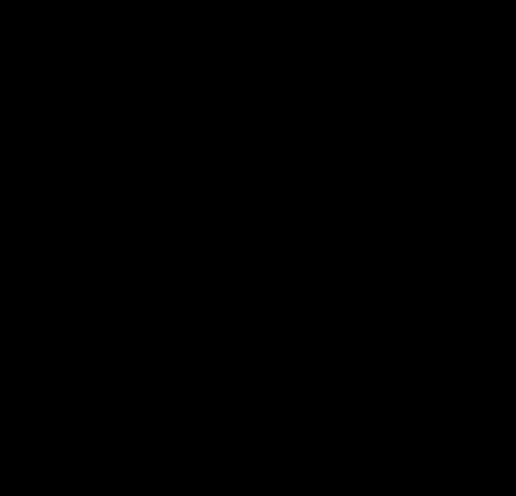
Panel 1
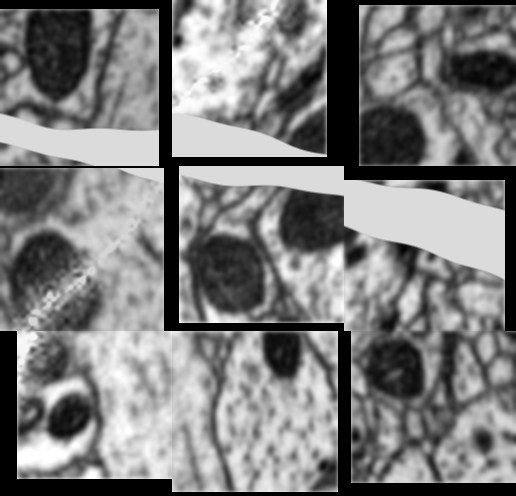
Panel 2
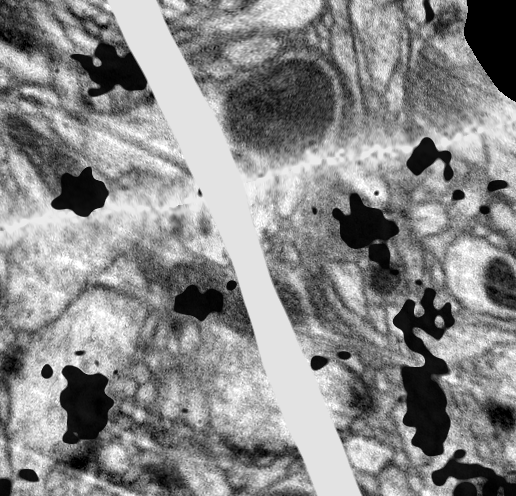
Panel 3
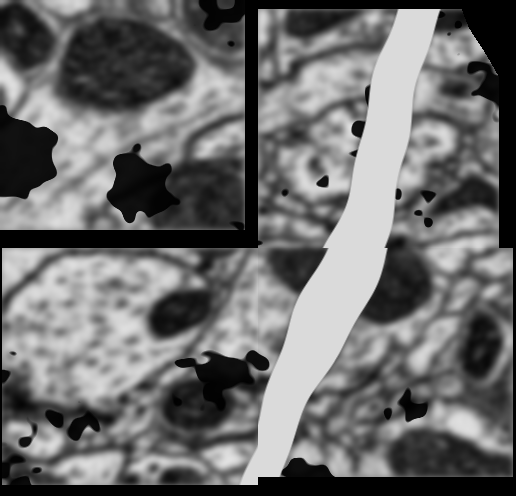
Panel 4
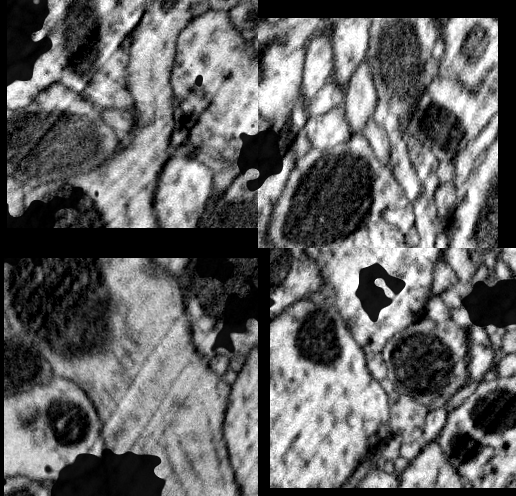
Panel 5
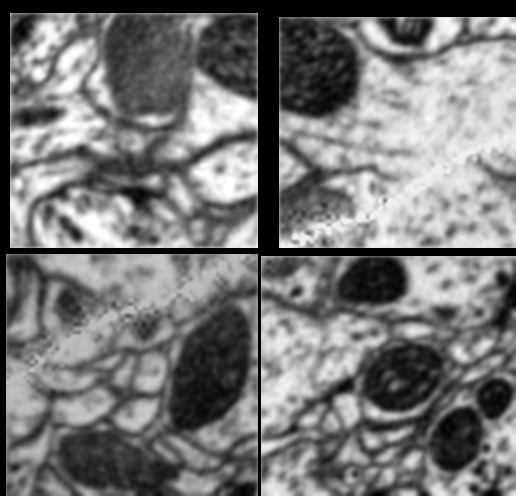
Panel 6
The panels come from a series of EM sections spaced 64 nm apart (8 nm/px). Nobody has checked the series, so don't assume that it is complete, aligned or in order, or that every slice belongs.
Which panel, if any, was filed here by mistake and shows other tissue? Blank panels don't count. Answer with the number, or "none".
3

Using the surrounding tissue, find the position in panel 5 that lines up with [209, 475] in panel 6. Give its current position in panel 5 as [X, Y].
[416, 184]

